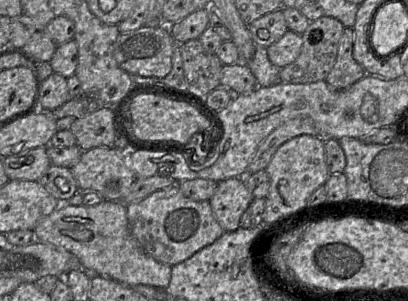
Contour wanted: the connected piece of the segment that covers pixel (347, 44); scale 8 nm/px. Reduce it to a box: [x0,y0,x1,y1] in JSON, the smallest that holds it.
[325,28,366,89]

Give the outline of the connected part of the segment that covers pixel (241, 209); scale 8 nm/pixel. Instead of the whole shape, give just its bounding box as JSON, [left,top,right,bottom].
[209,177,252,231]

